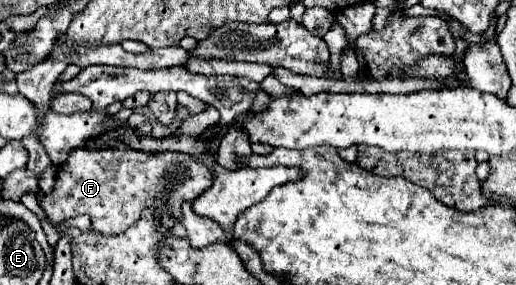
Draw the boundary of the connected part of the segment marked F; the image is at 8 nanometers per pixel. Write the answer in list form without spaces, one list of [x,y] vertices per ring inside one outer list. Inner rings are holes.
[[[113,145],[113,149],[75,149],[69,159],[57,167],[57,179],[51,193],[46,194],[41,202],[42,208],[52,223],[88,215],[91,217],[93,229],[109,235],[123,233],[129,225],[137,221],[141,211],[147,205],[155,209],[161,203],[167,203],[175,215],[179,215],[179,207],[183,201],[197,199],[205,189],[213,183],[211,171],[195,157],[185,157],[183,153],[161,153],[161,157],[149,157],[149,153],[137,153],[133,149],[121,149],[121,145]]]

